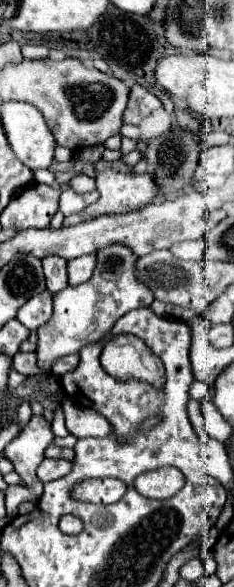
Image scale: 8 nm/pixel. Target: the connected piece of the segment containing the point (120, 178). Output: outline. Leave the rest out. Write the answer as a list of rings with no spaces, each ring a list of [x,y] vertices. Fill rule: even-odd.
[[[102,171],[96,175],[96,187],[100,197],[96,203],[88,205],[84,211],[64,217],[64,225],[82,223],[88,217],[100,217],[104,213],[128,213],[136,211],[148,203],[156,201],[158,187],[150,173],[134,175],[134,173],[118,173],[118,171]]]

